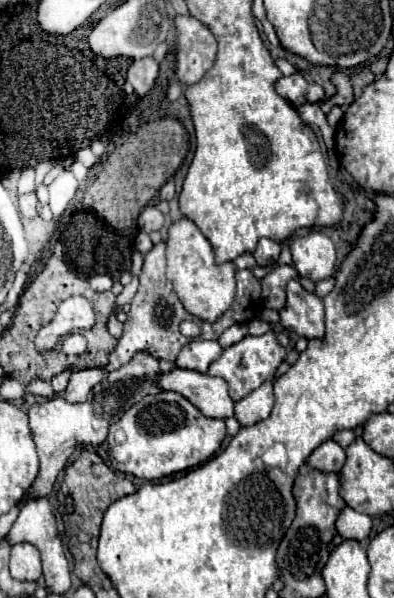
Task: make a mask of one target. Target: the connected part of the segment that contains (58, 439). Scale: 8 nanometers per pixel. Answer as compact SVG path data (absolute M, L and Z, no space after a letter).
M137 352L131 358L131 362L127 362L125 366L121 366L115 372L109 372L107 380L97 384L85 402L71 404L65 398L55 396L43 404L35 404L29 410L29 426L31 426L33 442L37 446L41 468L39 468L39 476L37 476L35 484L31 486L31 492L49 494L53 490L53 484L55 484L59 472L65 468L65 464L77 444L99 446L107 438L109 426L115 424L123 416L123 412L127 412L133 404L137 404L145 396L161 392L161 388L157 388L157 384L153 384L153 380L157 380L159 372L161 372L159 364L151 354Z

